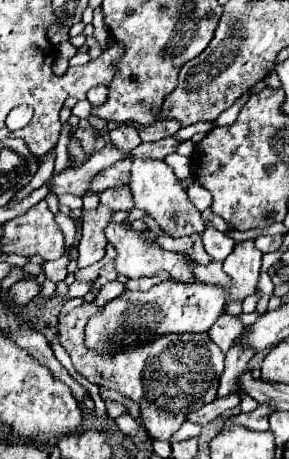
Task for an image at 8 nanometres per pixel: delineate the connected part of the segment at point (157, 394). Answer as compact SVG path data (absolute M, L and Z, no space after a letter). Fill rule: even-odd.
M82 304L60 316L56 326L60 344L70 354L78 374L82 374L92 384L118 390L126 398L138 402L150 436L154 440L170 440L192 410L198 410L216 398L218 380L224 370L224 352L220 352L206 332L166 334L116 352L90 350L84 346L84 328L88 318L100 310L102 306L98 304Z

